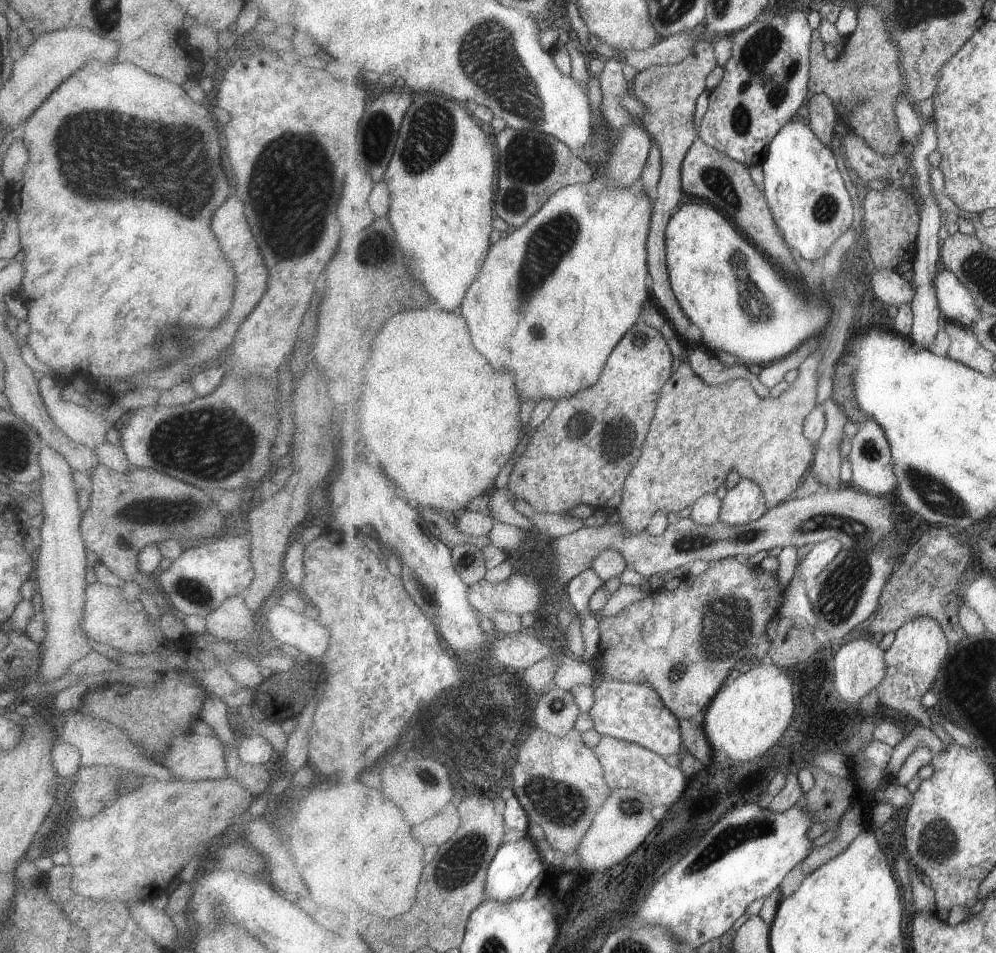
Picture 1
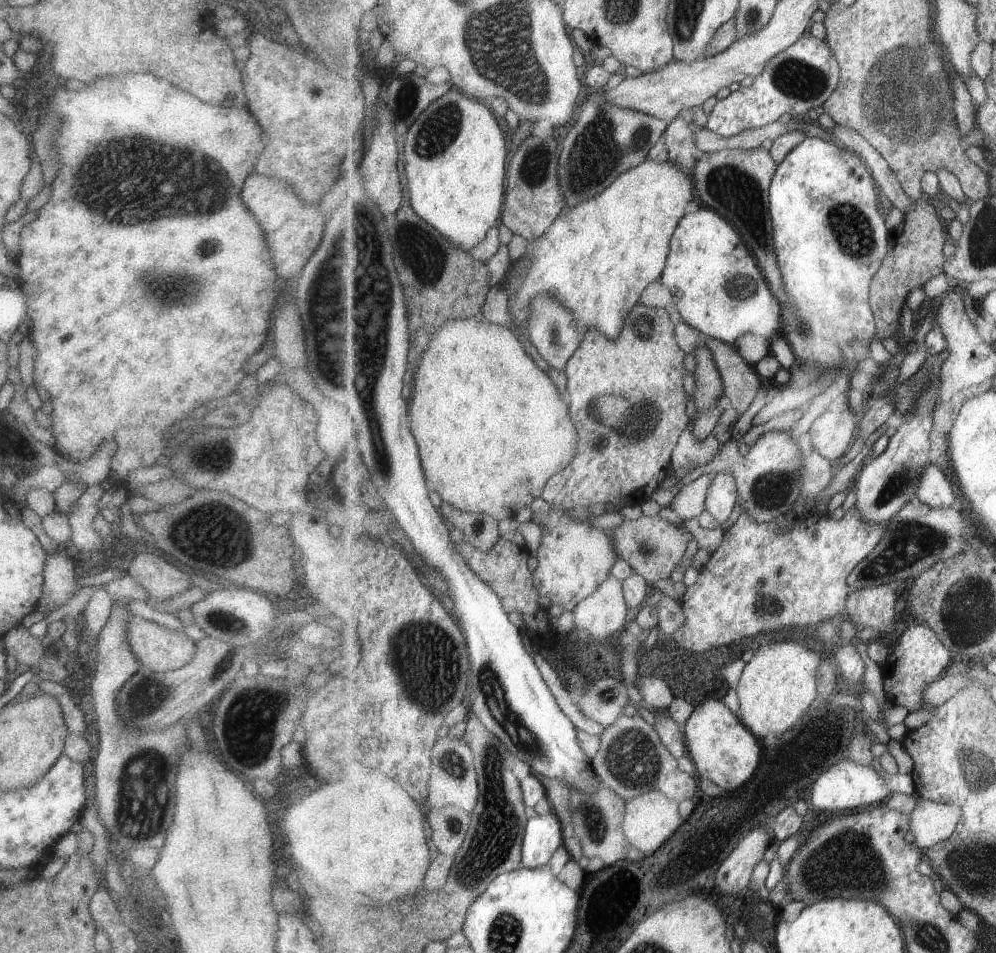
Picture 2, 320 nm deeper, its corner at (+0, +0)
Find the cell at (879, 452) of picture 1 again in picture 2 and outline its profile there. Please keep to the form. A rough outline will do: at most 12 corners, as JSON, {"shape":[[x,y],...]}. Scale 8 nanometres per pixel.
{"shape":[[936,465],[920,478],[917,500],[949,508],[953,478]]}

